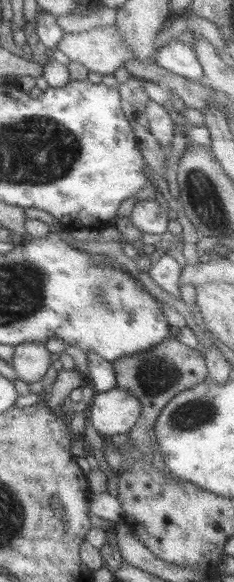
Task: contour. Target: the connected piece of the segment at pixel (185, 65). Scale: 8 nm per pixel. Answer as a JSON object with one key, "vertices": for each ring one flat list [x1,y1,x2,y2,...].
{"vertices":[[174,40,158,49,155,62,178,75,206,83,205,73,195,54,195,49,185,41]]}

